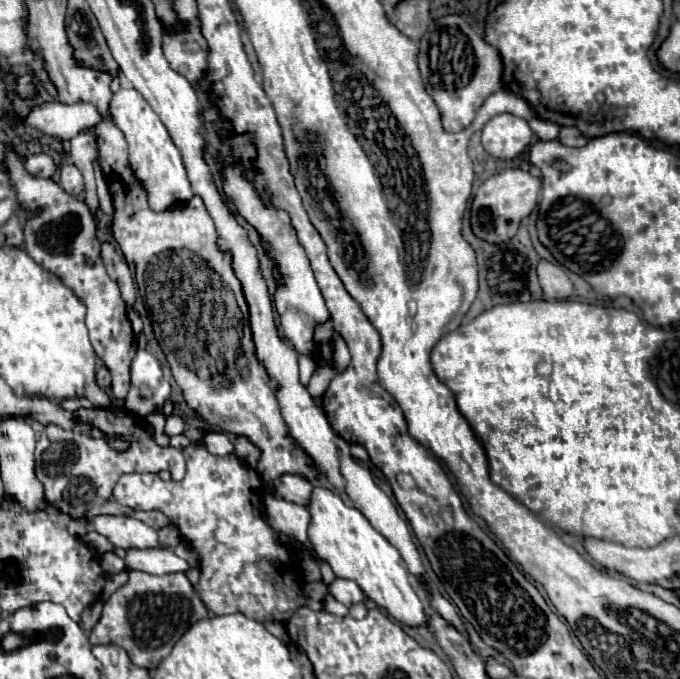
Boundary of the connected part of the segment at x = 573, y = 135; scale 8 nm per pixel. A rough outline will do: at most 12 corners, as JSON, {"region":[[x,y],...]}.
{"region":[[562,126],[558,140],[564,146],[584,146],[586,138],[574,126]]}

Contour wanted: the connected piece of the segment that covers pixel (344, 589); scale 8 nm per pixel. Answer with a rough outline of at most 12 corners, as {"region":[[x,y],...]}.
{"region":[[336,578],[328,592],[344,606],[364,600],[356,582]]}

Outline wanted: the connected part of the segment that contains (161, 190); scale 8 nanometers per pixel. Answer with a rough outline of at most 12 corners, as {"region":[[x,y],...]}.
{"region":[[134,88],[110,112],[132,170],[160,212],[190,200],[180,152]]}

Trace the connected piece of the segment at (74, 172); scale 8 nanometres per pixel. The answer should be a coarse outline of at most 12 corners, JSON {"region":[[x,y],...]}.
{"region":[[74,164],[60,168],[60,186],[82,196],[84,180]]}

